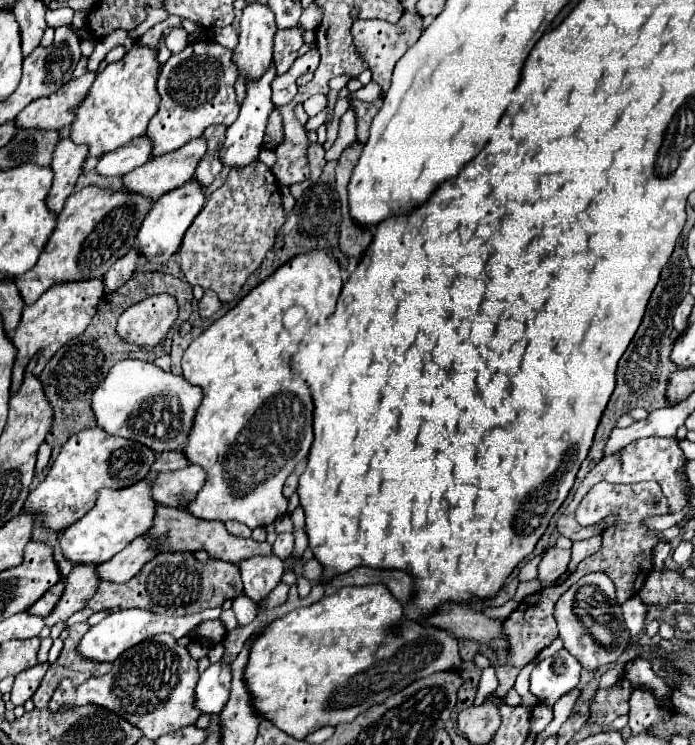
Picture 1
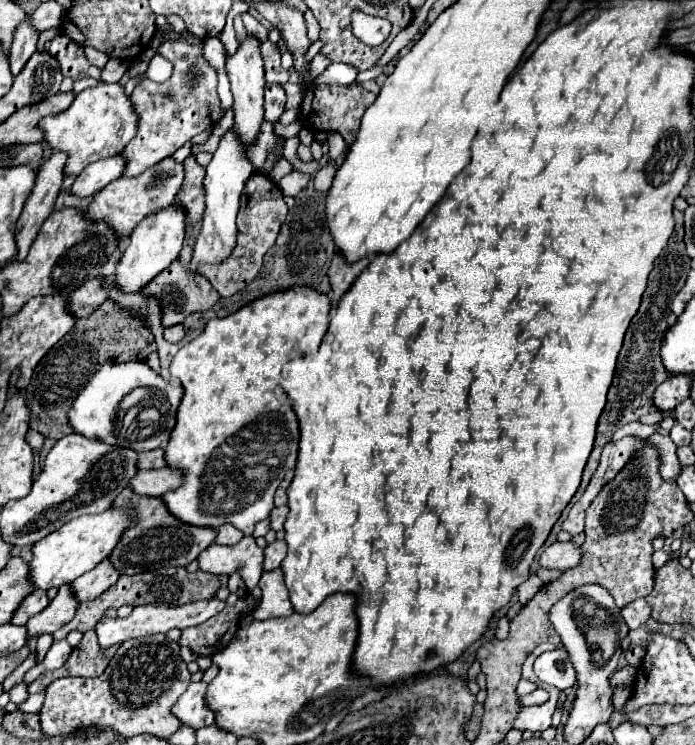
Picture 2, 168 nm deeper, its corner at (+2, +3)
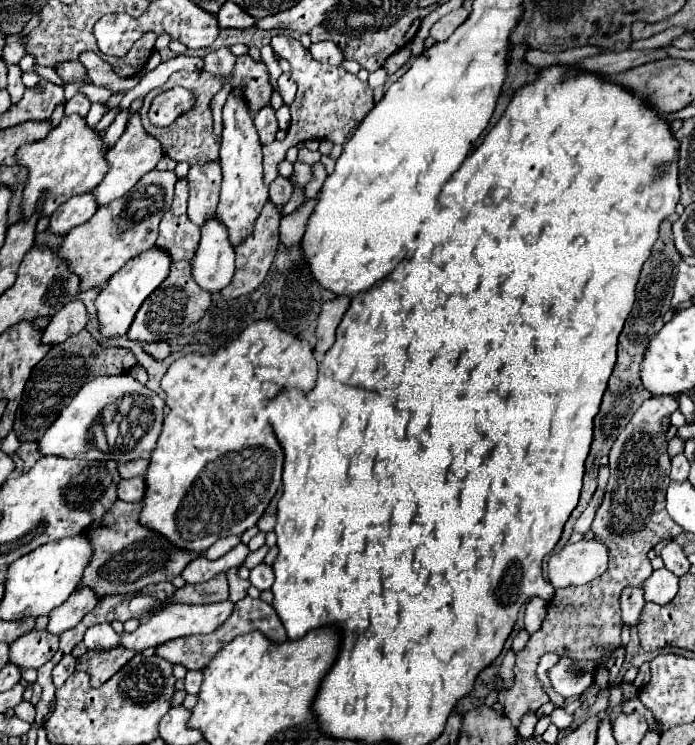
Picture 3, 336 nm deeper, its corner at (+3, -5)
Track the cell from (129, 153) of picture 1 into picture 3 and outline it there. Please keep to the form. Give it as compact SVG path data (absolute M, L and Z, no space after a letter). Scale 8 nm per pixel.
M87 191L87 195L75 195L67 203L59 205L59 209L51 215L49 229L53 233L65 235L69 229L91 219L95 211L97 211L97 203L93 191Z

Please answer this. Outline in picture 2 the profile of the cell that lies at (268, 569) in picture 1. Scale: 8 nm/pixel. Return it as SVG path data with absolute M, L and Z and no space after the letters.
M244 537L240 543L230 547L212 543L198 555L200 571L212 575L230 575L232 571L240 571L248 591L252 591L262 577L262 561L264 551L256 545L254 537Z

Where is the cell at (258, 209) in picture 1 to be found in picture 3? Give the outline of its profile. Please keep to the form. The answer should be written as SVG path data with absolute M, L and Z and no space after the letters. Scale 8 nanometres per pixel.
M267 201L263 205L257 221L255 221L255 227L253 227L251 235L235 247L235 253L237 253L237 269L235 269L233 281L223 291L219 291L219 295L223 299L235 299L235 297L247 295L247 293L255 291L263 283L263 279L265 279L265 275L267 275L267 271L269 271L269 267L273 263L277 245L279 245L279 221L281 221L281 213L277 211L277 207L275 207L273 201Z

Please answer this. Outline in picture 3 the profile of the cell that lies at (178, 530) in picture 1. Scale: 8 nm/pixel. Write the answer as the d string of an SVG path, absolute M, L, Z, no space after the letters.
M117 499L105 517L99 523L91 523L85 531L93 543L95 555L83 573L81 585L91 587L99 597L135 593L149 583L171 581L187 567L187 563L197 559L193 551L179 551L179 547L171 547L171 543L157 531L143 527L139 523L139 511L141 503L125 503Z

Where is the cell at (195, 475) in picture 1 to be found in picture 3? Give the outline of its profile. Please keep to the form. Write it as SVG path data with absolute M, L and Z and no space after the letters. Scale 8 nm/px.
M133 477L133 479L121 479L117 495L123 501L131 501L131 503L141 503L143 495L145 495L147 487L145 487L145 479L143 477Z

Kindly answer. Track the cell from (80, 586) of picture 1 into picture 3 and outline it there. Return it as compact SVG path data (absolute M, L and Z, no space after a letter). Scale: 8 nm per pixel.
M33 629L11 643L11 663L19 667L39 669L47 663L59 649L59 637L47 633L45 629Z

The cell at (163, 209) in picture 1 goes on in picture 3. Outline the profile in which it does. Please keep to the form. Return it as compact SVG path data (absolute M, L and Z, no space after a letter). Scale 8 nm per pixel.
M153 247L151 251L143 251L143 255L135 255L135 259L129 259L101 289L95 305L97 305L97 317L101 323L101 333L105 337L117 337L127 333L137 309L141 303L167 279L171 267L171 257L161 247Z

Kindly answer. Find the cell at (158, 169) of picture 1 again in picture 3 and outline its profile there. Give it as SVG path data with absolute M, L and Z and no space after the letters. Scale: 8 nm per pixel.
M153 169L151 173L143 175L127 195L107 205L101 205L87 223L73 227L65 235L65 241L59 247L59 255L65 261L69 261L71 271L81 277L81 291L105 283L131 257L155 245L159 233L159 221L173 201L175 183L177 175L173 171Z

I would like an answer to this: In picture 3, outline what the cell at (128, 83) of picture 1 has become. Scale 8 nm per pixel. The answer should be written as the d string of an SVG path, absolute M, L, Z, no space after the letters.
M73 113L65 115L61 123L43 139L35 143L27 143L17 151L17 163L29 169L29 179L23 191L23 217L29 217L35 211L39 197L45 193L45 203L41 215L51 215L61 203L69 197L95 189L107 171L107 145L103 135L91 129L85 117Z

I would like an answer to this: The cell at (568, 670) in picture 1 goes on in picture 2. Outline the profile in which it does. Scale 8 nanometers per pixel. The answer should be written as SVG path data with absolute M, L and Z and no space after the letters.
M554 649L542 653L534 663L534 671L540 681L554 685L562 691L576 683L576 671L566 649Z

